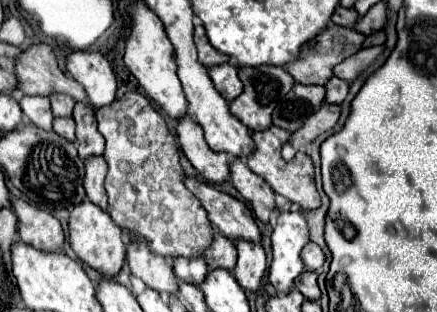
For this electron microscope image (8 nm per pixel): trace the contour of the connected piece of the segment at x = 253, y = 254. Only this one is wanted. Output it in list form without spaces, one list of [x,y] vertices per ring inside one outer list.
[[[235,240],[237,248],[237,266],[235,266],[235,280],[245,290],[257,290],[261,278],[267,270],[267,258],[263,246],[259,242]]]

